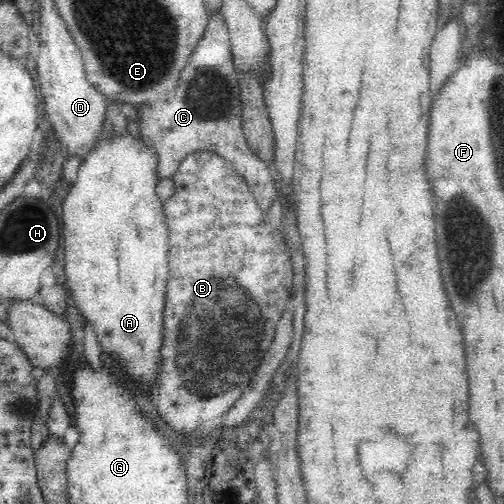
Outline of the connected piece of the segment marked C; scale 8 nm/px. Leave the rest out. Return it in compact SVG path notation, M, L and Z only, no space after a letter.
M215 12L209 17L206 32L198 41L192 56L188 59L187 65L182 69L179 85L172 98L161 107L141 106L137 110L137 116L141 140L143 140L143 144L149 150L152 150L155 158L157 158L155 172L156 177L159 179L174 178L178 168L180 168L180 163L186 156L200 151L214 152L217 156L228 161L236 170L236 173L249 184L252 196L264 213L267 213L278 199L276 187L274 186L275 181L269 174L269 168L250 151L244 138L242 130L241 86L232 60L228 27L221 13Z

